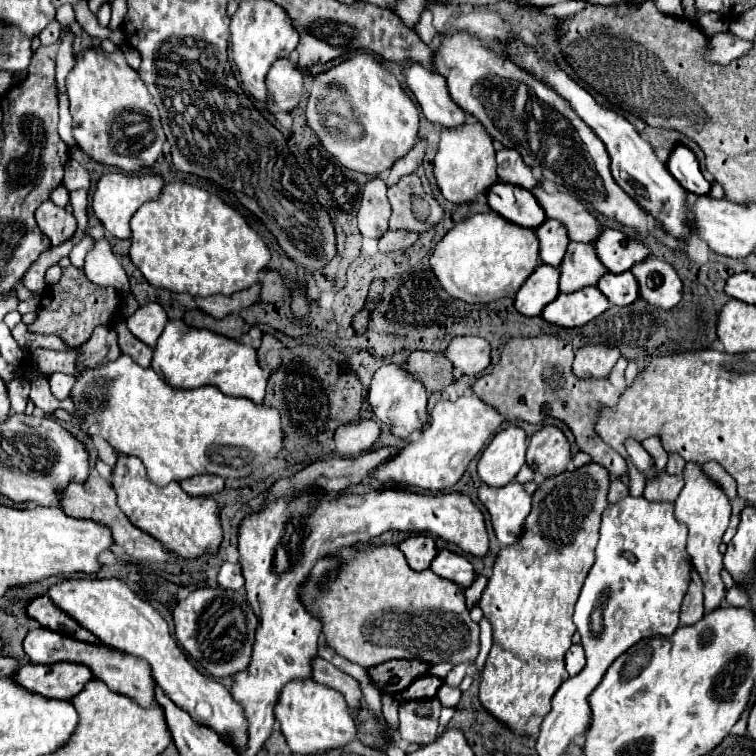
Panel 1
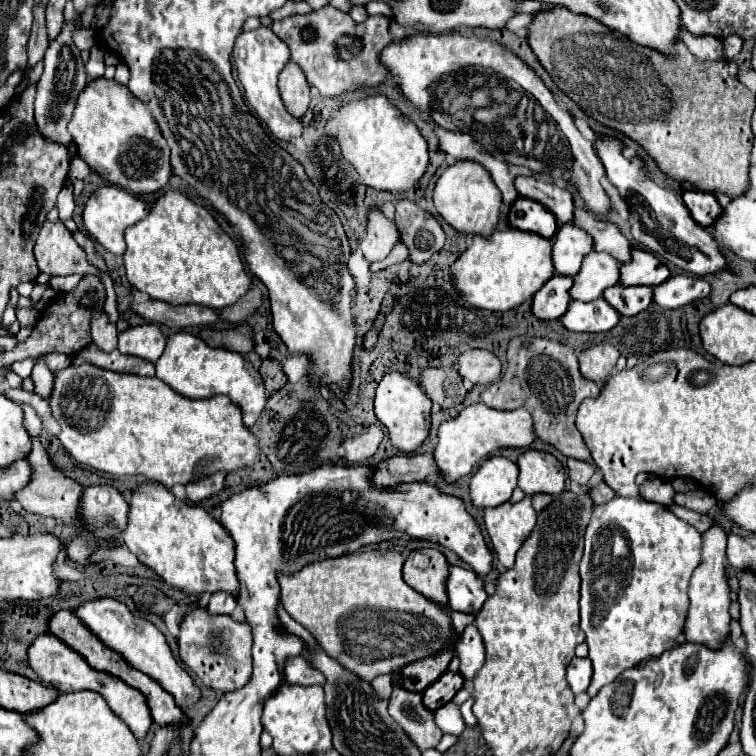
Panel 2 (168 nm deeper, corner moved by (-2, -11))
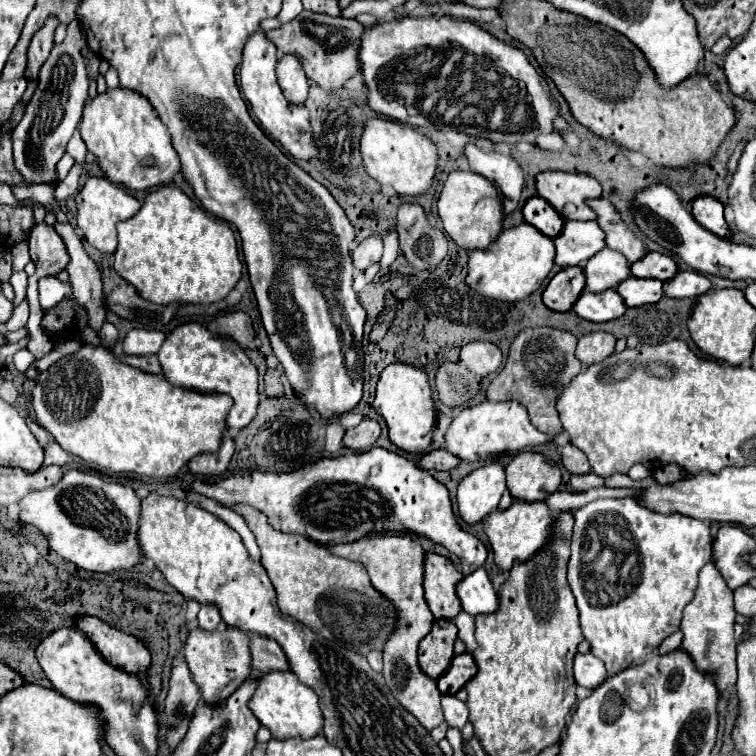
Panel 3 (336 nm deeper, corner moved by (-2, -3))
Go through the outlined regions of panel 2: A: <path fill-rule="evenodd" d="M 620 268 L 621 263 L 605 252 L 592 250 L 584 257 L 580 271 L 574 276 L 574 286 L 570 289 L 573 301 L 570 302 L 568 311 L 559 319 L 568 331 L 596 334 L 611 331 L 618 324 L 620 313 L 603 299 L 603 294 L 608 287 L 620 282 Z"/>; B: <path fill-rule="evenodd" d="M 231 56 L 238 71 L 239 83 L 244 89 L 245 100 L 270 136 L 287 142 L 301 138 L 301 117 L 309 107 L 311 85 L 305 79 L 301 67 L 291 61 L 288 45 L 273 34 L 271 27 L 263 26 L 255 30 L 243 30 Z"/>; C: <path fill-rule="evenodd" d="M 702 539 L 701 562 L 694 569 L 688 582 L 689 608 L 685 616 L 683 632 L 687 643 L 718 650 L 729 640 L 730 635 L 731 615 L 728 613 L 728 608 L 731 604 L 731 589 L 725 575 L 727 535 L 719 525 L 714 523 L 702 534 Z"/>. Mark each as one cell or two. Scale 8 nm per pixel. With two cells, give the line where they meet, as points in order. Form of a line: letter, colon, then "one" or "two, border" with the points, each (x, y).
A: two, border (602, 297), (600, 296), (588, 301), (573, 300)
B: two, border (290, 61), (281, 69), (276, 86), (283, 105), (300, 119)
C: one

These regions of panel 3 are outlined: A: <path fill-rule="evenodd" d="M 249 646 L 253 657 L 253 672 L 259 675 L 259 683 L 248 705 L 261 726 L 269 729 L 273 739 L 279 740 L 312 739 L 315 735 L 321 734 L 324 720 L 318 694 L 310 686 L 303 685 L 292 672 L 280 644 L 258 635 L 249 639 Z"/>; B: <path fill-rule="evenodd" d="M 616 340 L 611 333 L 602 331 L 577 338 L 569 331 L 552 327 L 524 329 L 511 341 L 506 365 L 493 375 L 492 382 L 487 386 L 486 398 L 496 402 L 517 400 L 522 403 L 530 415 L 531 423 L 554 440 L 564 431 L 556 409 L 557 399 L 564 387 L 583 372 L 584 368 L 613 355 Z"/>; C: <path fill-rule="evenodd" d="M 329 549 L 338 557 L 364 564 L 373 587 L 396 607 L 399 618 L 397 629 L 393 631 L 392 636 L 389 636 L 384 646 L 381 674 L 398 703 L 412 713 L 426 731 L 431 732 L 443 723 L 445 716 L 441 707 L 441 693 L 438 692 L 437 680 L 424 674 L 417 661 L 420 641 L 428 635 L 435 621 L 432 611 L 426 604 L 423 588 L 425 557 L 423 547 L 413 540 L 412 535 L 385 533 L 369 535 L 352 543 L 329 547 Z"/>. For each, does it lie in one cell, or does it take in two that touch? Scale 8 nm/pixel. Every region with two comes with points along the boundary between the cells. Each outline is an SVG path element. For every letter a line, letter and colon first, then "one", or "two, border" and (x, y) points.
A: two, border (290, 670), (272, 670), (259, 675)
B: two, border (578, 338), (574, 354), (584, 367)
C: one

